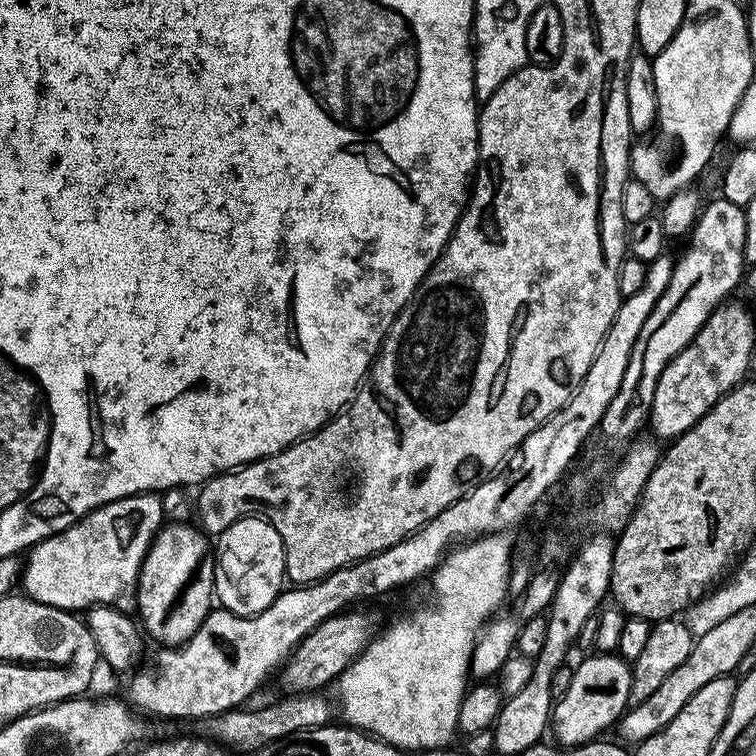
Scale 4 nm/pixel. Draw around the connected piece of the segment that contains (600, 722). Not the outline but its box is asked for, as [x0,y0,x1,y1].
[550,654,632,748]

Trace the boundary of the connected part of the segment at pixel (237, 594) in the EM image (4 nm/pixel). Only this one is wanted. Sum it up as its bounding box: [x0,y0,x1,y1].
[213,516,287,616]

